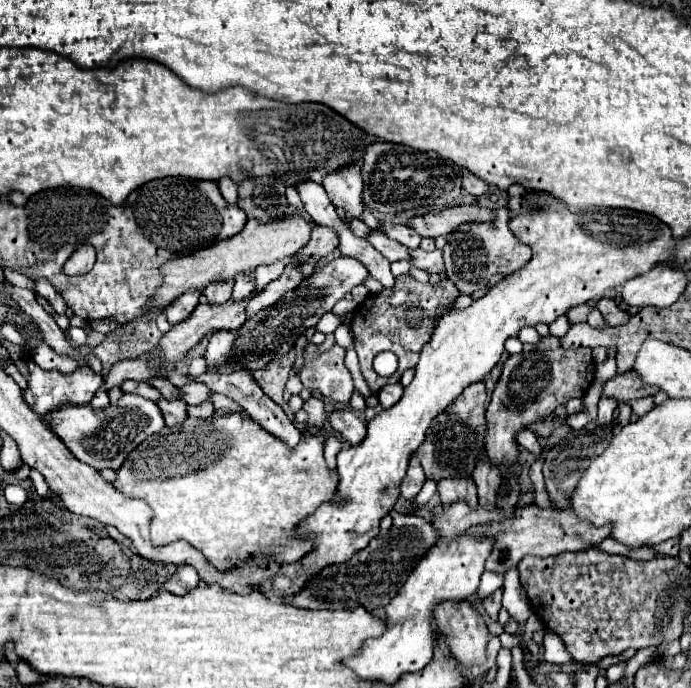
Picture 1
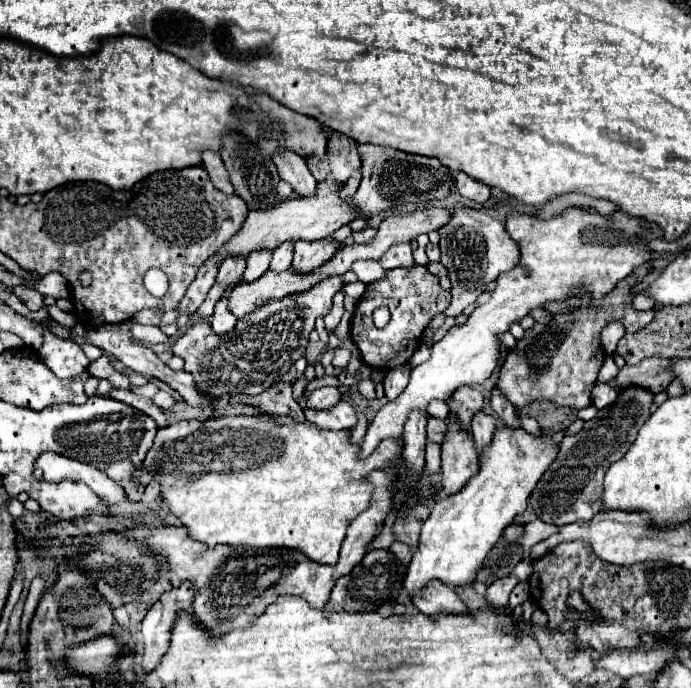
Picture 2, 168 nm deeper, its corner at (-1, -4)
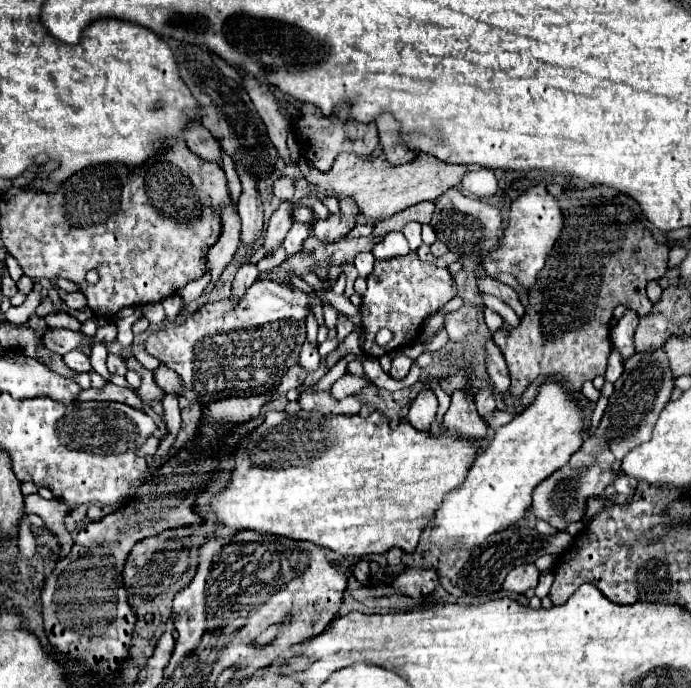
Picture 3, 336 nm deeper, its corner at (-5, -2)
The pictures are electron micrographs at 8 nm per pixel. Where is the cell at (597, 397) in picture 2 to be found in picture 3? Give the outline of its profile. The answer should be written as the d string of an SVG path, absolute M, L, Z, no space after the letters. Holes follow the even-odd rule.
M612 347L612 353L610 353L610 357L608 357L608 371L606 371L606 379L608 381L616 381L616 377L620 377L622 375L622 369L624 369L624 365L622 365L622 355L620 355L620 351L616 349L616 347Z

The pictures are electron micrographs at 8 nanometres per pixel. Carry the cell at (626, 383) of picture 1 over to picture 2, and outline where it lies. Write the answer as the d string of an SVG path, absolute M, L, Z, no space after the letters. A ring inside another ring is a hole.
M660 357L644 359L638 365L624 365L616 375L616 385L618 389L642 387L650 393L660 393L672 383L672 375L666 367L668 361Z

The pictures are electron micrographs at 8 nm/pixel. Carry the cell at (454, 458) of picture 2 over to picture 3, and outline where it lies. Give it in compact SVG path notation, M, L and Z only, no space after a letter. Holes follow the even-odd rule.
M452 393L452 403L442 423L448 433L464 439L482 439L488 431L486 423L476 411L474 397L470 397L470 393Z

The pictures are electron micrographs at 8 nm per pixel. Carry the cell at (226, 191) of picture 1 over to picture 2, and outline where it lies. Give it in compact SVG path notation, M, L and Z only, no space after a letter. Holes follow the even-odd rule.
M204 151L202 159L204 159L204 169L208 171L214 187L216 187L218 191L226 193L226 195L232 195L232 193L234 193L234 187L232 187L232 183L230 183L230 179L228 179L228 171L226 171L220 155L216 155L216 153L212 153L212 151Z

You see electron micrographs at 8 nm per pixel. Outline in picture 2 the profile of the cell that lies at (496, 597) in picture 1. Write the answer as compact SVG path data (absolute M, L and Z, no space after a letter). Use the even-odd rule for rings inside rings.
M504 577L504 579L498 579L494 581L488 591L486 591L486 601L492 609L500 611L500 609L506 609L508 605L508 595L512 593L512 589L516 587L516 579L514 577Z

